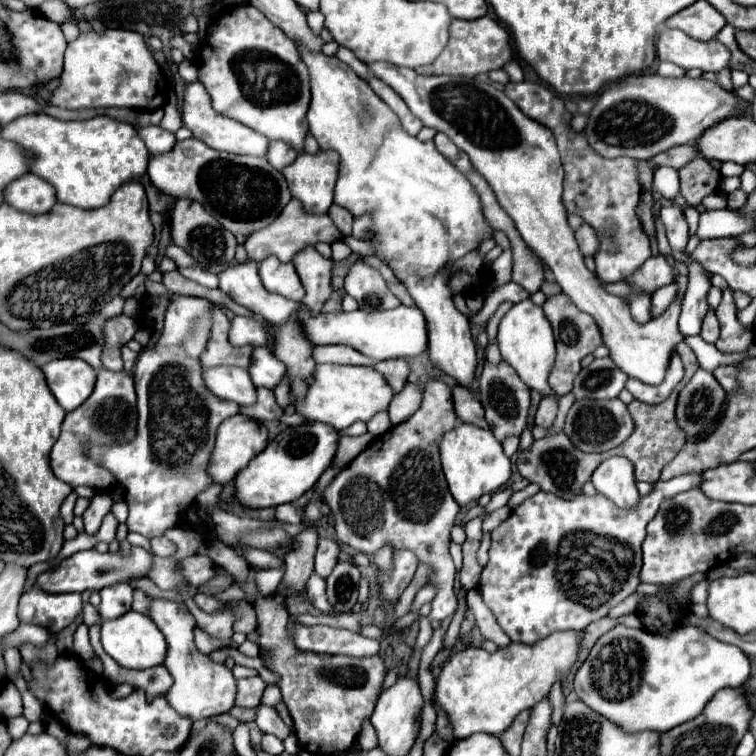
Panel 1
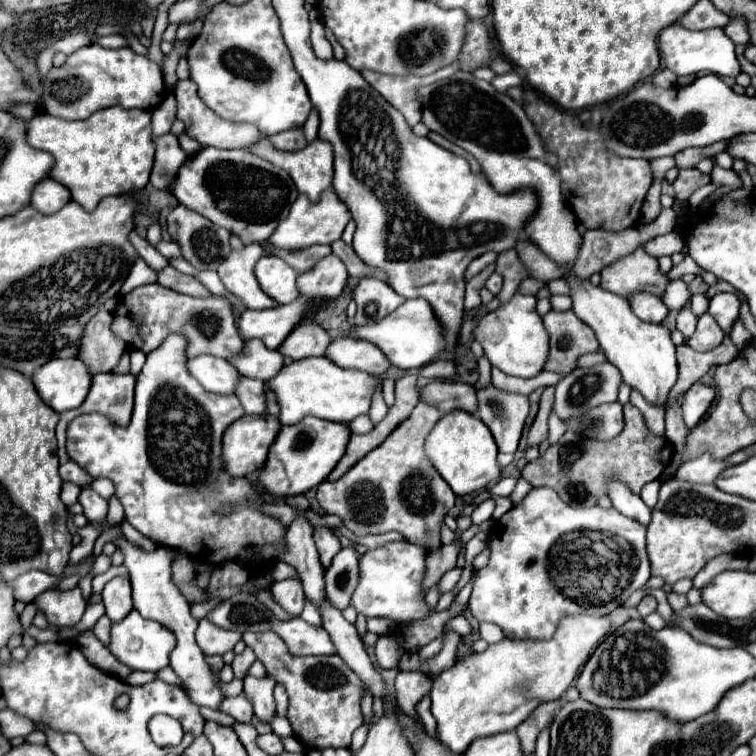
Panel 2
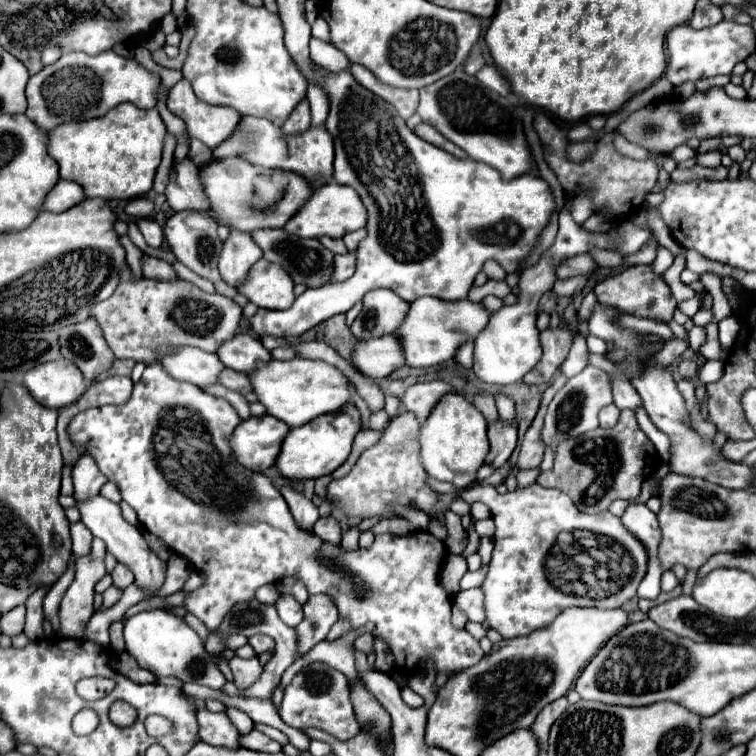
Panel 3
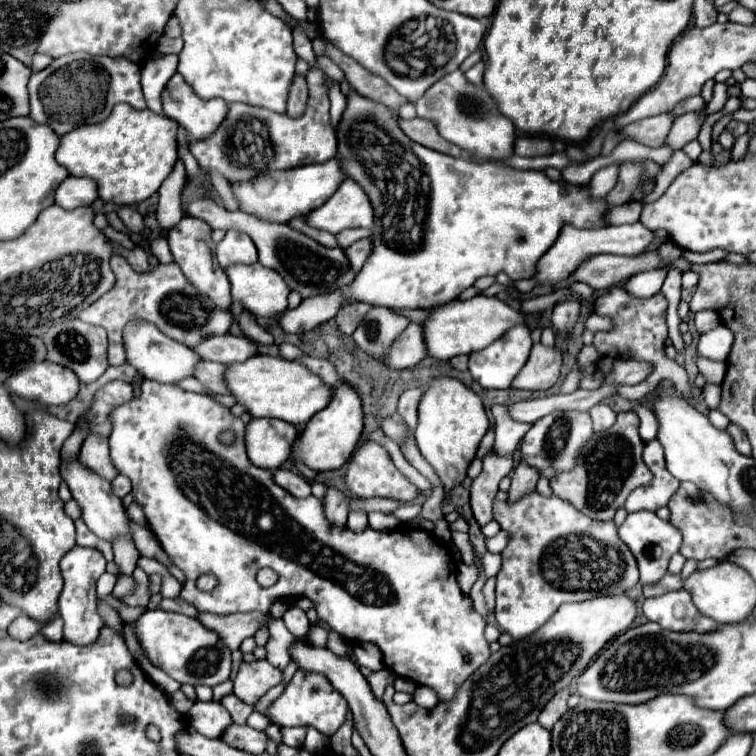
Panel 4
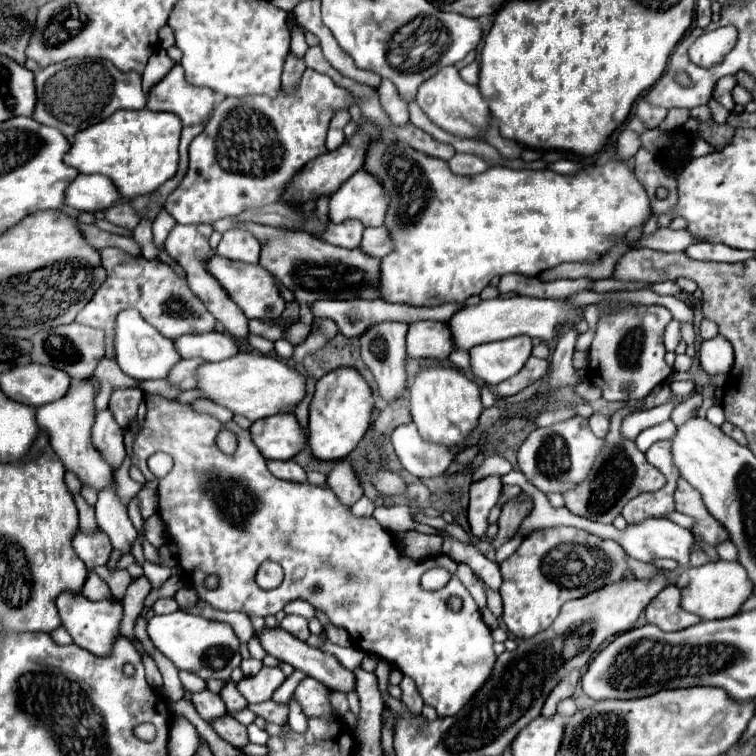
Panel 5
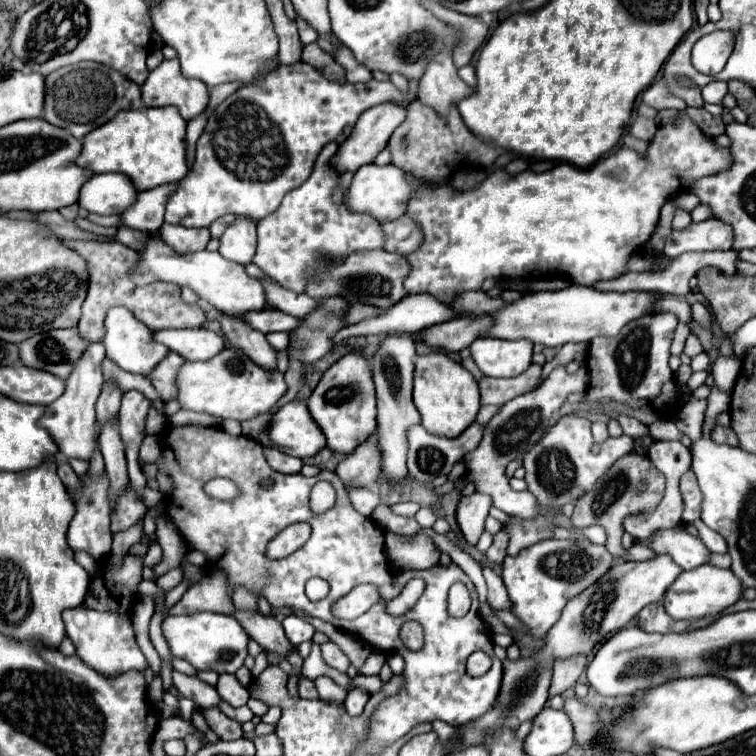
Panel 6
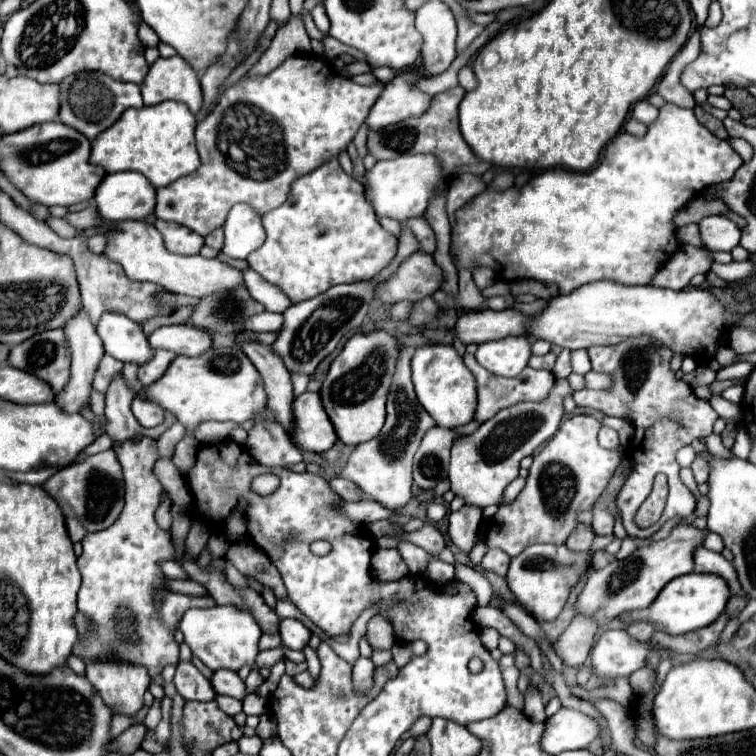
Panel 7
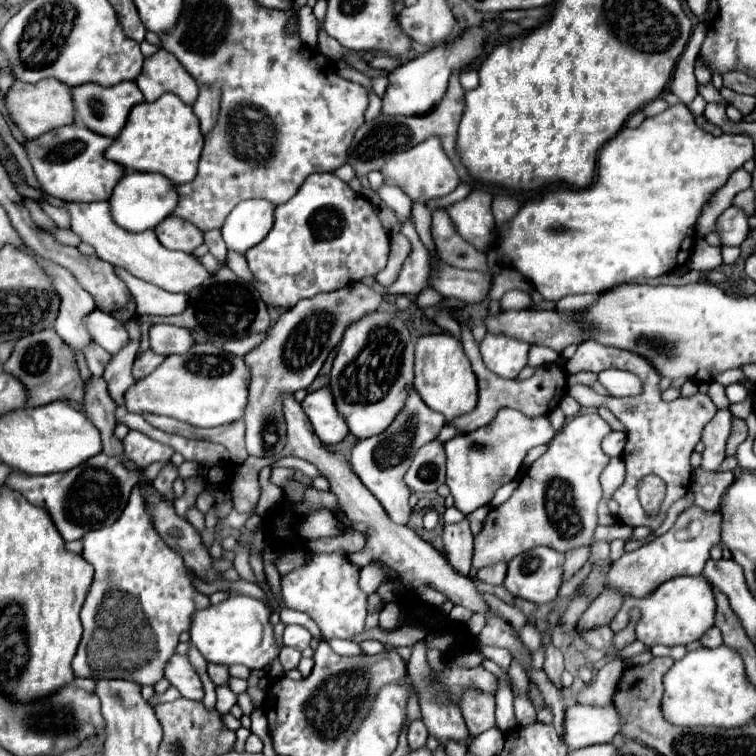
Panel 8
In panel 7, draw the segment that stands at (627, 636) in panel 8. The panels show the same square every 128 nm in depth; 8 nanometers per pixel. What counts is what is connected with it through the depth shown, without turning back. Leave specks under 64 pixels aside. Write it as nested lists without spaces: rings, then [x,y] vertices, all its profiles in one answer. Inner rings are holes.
[[[636,622],[636,624],[630,624],[630,626],[626,628],[626,632],[628,632],[632,638],[636,638],[636,640],[648,642],[650,636],[654,634],[654,628],[652,628],[650,624],[646,624],[646,622]]]

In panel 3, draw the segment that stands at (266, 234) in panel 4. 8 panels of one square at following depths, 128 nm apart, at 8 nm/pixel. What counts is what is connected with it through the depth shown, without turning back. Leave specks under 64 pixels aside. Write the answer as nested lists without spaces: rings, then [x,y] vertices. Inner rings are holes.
[[[184,158],[180,164],[172,166],[170,182],[166,188],[166,200],[174,212],[180,210],[208,212],[208,198],[204,198],[198,168],[190,158]],[[276,228],[276,230],[254,230],[252,238],[262,248],[264,258],[268,262],[276,262],[278,266],[282,266],[290,274],[290,278],[294,282],[300,282],[306,288],[320,288],[322,282],[328,282],[332,278],[334,254],[328,248],[324,248],[318,240],[292,238],[292,234],[284,234],[282,228]]]

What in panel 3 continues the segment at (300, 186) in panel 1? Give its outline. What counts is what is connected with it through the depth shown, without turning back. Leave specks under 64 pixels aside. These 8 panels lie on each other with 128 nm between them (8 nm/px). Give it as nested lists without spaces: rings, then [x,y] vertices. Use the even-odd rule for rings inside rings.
[[[242,116],[238,128],[234,134],[230,134],[228,140],[224,140],[220,146],[212,150],[214,160],[224,160],[224,158],[244,158],[246,162],[252,162],[254,166],[264,166],[264,168],[282,168],[282,170],[296,172],[304,176],[308,182],[314,186],[324,186],[332,178],[332,162],[334,162],[334,142],[332,134],[328,134],[326,126],[310,126],[304,134],[294,134],[288,136],[282,132],[282,128],[274,126],[266,118],[248,118]]]

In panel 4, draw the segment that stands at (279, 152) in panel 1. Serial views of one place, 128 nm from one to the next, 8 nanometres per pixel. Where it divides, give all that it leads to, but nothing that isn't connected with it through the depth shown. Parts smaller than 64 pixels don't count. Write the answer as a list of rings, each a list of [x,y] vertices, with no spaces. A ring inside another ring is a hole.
[[[296,74],[292,80],[292,86],[288,90],[288,108],[286,114],[296,118],[302,116],[304,108],[306,108],[306,100],[308,100],[308,86],[306,86],[306,78],[302,74]]]

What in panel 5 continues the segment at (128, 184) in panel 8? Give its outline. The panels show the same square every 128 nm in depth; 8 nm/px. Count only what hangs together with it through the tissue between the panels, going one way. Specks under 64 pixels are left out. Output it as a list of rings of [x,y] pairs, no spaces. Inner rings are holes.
[[[80,174],[66,190],[66,206],[72,210],[98,212],[106,210],[120,200],[120,192],[112,186],[108,176],[100,174]]]

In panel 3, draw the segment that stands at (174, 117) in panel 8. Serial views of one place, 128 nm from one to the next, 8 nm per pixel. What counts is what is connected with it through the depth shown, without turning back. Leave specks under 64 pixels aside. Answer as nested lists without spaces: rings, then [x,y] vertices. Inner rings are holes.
[[[118,104],[106,116],[68,122],[48,132],[48,154],[60,166],[60,178],[78,182],[86,198],[132,200],[152,190],[156,168],[162,160],[166,126],[156,108],[140,110],[134,104]]]

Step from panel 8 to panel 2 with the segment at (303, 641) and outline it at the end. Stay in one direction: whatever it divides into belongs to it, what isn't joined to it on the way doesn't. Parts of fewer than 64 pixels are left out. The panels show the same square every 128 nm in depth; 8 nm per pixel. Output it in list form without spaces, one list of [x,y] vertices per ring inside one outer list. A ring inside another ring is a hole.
[[[282,580],[272,584],[274,602],[292,616],[300,616],[304,608],[304,590],[298,580]]]

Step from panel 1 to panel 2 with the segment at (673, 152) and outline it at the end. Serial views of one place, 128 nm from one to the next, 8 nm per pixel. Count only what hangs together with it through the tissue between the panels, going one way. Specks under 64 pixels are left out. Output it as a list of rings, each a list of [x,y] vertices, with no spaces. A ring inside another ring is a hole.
[[[728,140],[710,144],[710,146],[704,146],[704,148],[686,148],[686,150],[682,150],[682,152],[676,154],[676,166],[678,166],[678,168],[692,168],[692,166],[696,166],[700,160],[712,158],[712,156],[720,154],[722,150],[726,150],[726,148],[728,148]]]

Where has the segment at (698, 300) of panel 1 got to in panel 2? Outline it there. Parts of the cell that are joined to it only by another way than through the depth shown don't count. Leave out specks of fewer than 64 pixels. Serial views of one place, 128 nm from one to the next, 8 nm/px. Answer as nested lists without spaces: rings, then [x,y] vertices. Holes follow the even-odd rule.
[[[686,306],[684,310],[680,310],[680,314],[678,314],[678,324],[676,324],[676,328],[684,334],[684,338],[688,340],[692,334],[694,334],[694,328],[696,328],[696,316],[692,314],[692,310]]]

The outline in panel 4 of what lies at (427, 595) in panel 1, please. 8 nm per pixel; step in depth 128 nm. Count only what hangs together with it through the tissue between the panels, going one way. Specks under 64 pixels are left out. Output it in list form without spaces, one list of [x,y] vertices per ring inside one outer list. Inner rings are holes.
[[[484,554],[482,556],[482,562],[484,562],[484,572],[486,572],[486,578],[492,578],[498,574],[500,570],[500,554]]]

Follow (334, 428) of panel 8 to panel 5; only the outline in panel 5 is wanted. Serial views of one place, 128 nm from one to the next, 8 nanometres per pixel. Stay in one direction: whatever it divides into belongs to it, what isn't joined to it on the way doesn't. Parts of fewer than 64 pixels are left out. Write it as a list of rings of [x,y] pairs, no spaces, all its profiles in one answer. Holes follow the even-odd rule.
[[[274,414],[262,420],[256,420],[250,428],[252,440],[264,458],[290,460],[308,442],[306,430],[300,426],[294,414]]]

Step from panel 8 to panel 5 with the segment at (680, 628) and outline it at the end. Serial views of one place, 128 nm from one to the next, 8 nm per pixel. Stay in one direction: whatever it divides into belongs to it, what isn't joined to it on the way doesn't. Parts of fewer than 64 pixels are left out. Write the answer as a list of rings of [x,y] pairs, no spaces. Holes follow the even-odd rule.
[[[710,562],[698,568],[684,568],[678,574],[676,586],[682,590],[682,600],[680,606],[686,612],[692,612],[700,616],[702,620],[718,620],[718,618],[728,618],[740,612],[740,606],[746,602],[746,598],[752,594],[752,582],[744,568],[738,562]]]

